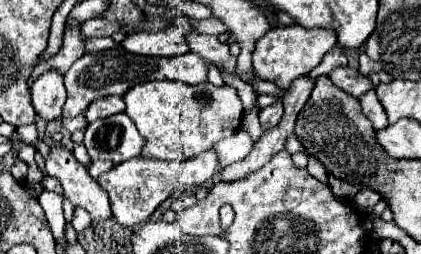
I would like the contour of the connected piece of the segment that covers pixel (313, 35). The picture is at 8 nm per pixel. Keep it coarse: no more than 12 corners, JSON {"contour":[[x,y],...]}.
{"contour":[[273,28],[255,42],[253,72],[287,90],[335,44],[329,28]]}

